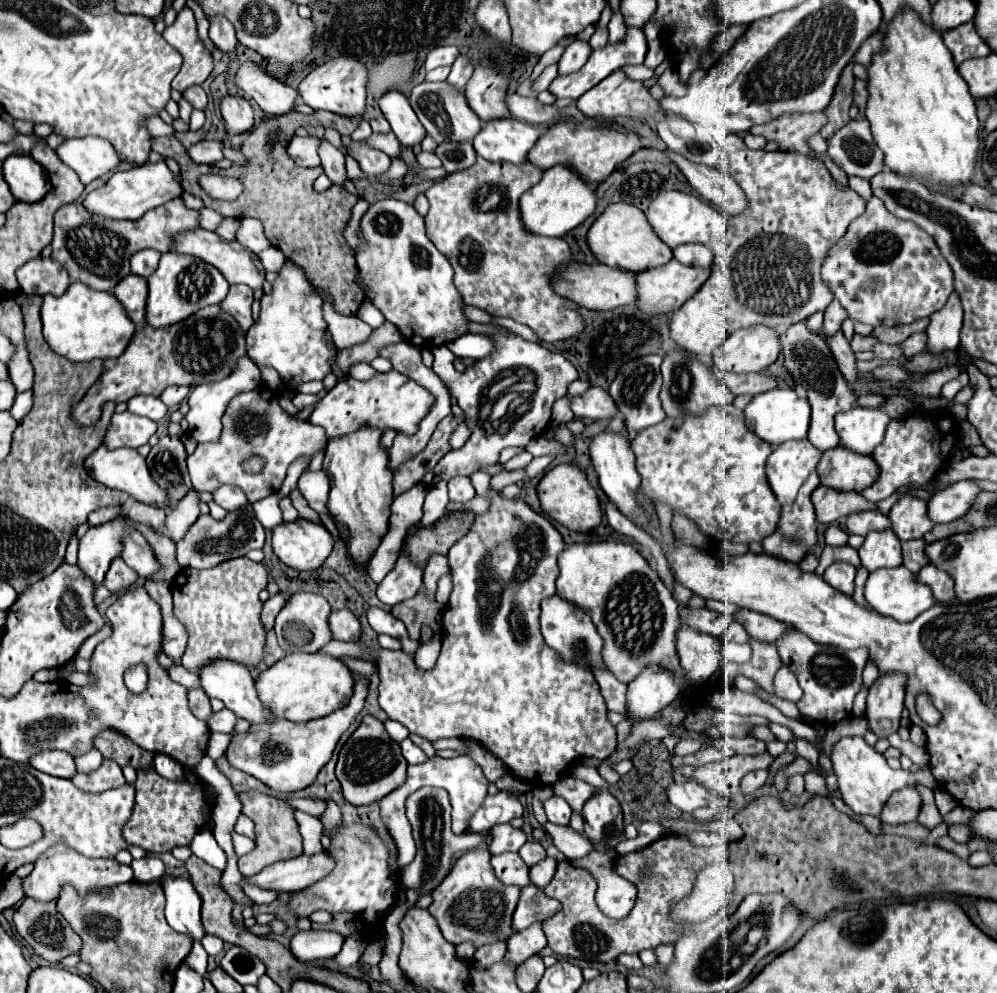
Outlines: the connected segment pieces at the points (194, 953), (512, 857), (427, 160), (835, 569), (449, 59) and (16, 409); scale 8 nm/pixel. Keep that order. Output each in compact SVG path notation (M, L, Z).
M194 940L190 957L186 959L186 963L194 965L194 969L200 971L200 975L206 977L206 961L208 961L208 953L204 951L204 947L202 947L200 941Z
M502 853L492 857L492 867L496 871L496 877L504 885L516 885L526 887L530 883L528 879L528 865L522 861L518 853Z
M420 151L416 155L416 165L418 169L432 169L432 167L442 167L440 159L434 155L434 153L428 153L428 151Z
M832 563L826 571L824 571L824 581L830 583L834 589L842 591L844 595L852 595L854 593L854 577L856 577L856 567L850 563Z
M452 45L436 46L432 48L432 53L428 53L424 67L426 67L426 71L432 71L442 65L452 65L456 57L458 57L456 47Z
M24 391L24 393L18 393L16 395L16 401L10 409L10 415L16 419L16 421L22 421L22 417L32 409L32 391Z

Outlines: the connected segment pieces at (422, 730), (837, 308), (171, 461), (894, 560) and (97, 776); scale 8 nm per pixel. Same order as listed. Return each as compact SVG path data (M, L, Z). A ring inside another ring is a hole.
M472 473L470 481L476 489L478 495L488 497L490 509L484 515L478 515L474 525L470 527L468 535L462 537L456 545L452 545L450 553L448 553L448 565L452 569L452 581L454 581L454 591L450 595L450 601L442 613L442 625L444 625L444 639L442 639L442 649L438 655L438 661L434 665L434 669L430 671L420 671L414 663L414 655L408 655L404 651L388 651L388 649L380 649L377 659L377 670L380 679L378 687L378 703L390 719L400 721L402 725L406 725L412 733L436 741L442 737L464 737L464 739L476 739L478 743L482 743L494 757L502 759L508 769L512 773L516 773L520 779L524 781L536 781L536 783L544 783L544 785L554 785L564 773L570 763L574 763L576 759L582 757L594 757L594 759L608 759L614 751L616 751L616 729L614 725L608 721L606 717L606 703L600 695L600 687L592 675L592 671L580 669L580 665L568 665L566 661L560 661L560 655L554 649L548 649L548 645L544 645L544 637L540 633L540 601L544 597L552 597L556 593L556 577L558 577L558 553L564 549L564 541L560 537L560 533L554 529L554 525L544 519L542 515L534 513L524 501L520 499L502 499L498 491L490 489L490 475L486 473Z
M834 299L834 301L828 305L828 309L824 311L824 334L832 335L832 333L840 331L840 327L842 327L842 321L844 321L844 319L848 319L848 313L846 313L846 309L844 309L844 307Z
M162 437L158 445L150 449L146 463L154 481L170 493L172 501L180 501L180 497L192 489L186 469L186 449L180 439Z
M892 529L886 531L872 531L866 535L864 545L858 549L860 561L868 571L876 571L882 567L900 567L902 565L902 551L900 539Z
M104 761L100 769L96 769L92 775L82 775L82 773L76 773L72 783L86 791L86 793L102 793L102 791L108 791L108 789L114 789L114 787L120 787L126 783L124 775L122 775L122 769L120 765L116 765L114 761Z

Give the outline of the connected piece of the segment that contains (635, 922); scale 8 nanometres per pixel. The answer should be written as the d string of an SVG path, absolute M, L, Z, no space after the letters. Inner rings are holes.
M680 835L662 837L642 851L618 857L614 871L632 881L638 889L636 905L624 919L610 919L598 909L594 901L596 881L586 869L578 869L570 861L560 861L554 879L544 889L548 897L562 903L562 911L544 921L544 933L550 949L556 955L610 963L622 953L640 953L642 949L654 949L662 943L676 943L682 935L682 925L666 917L666 909L672 909L680 899L692 893L692 867L696 861L708 861L708 847L694 847ZM644 869L650 871L650 875L642 875Z

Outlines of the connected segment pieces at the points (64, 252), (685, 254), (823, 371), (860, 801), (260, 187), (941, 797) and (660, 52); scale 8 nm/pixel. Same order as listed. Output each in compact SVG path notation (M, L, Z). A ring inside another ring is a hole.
M180 197L152 209L136 221L116 221L88 213L82 203L70 203L54 215L54 241L52 257L60 261L72 281L82 281L90 289L110 291L128 275L128 261L136 251L156 249L160 253L174 249L174 237L182 231L200 229L198 211L188 209Z
M680 245L674 251L674 259L682 265L694 265L694 267L710 267L714 261L714 253L704 245Z
M794 323L790 325L782 335L780 335L780 347L782 347L782 365L784 369L794 377L794 381L802 387L808 387L808 401L812 407L812 421L810 421L810 431L808 431L808 439L812 445L816 445L818 449L826 451L836 447L838 441L838 433L834 429L834 417L836 413L844 413L848 409L852 409L856 395L854 391L848 387L848 383L844 381L844 375L840 373L832 351L828 349L828 343L816 335L814 331L810 331L806 327L806 323Z
M842 737L832 747L830 761L832 761L832 769L838 779L838 789L842 793L844 803L852 807L854 813L862 813L862 815L880 815L888 797L898 789L914 787L914 785L926 785L930 789L936 787L936 779L932 777L928 767L922 767L916 773L910 773L904 769L894 771L888 767L884 755L876 753L876 749L870 747L862 737Z
M318 111L314 115L300 115L300 113L288 113L284 117L270 119L262 123L260 127L250 131L250 137L262 137L262 159L256 153L250 153L250 163L244 167L232 165L230 169L212 169L210 165L198 165L194 163L184 145L176 137L156 137L152 141L152 151L158 151L164 157L172 157L178 161L182 169L182 179L184 179L184 191L200 197L208 209L214 209L222 213L224 217L256 217L264 223L266 235L272 241L274 247L282 249L288 261L296 263L300 269L304 269L306 277L310 279L314 289L328 289L330 295L334 297L336 311L342 315L356 315L360 303L364 301L364 291L356 283L356 263L354 263L354 253L350 245L344 241L344 227L348 225L352 217L352 207L358 201L356 195L348 193L346 189L340 189L340 185L332 185L326 193L316 193L312 189L312 183L318 175L322 175L322 167L314 169L304 169L298 167L288 155L286 155L286 145L290 137L294 135L296 127L302 127L306 123L312 125L324 125L324 127L336 127L340 129L340 135L352 135L352 131L362 123L362 117L358 119L348 119L340 117L336 113L328 111ZM202 173L220 173L220 175L230 175L238 177L244 181L246 189L244 195L240 195L236 201L218 201L212 199L204 193L204 189L198 185L198 177Z
M936 789L934 793L936 793L936 807L938 807L938 811L940 811L942 815L946 815L948 811L954 809L954 803L956 803L956 801L954 801L948 793L944 793L942 789Z
M660 40L648 42L648 51L645 57L644 65L655 69L666 59L666 52Z

